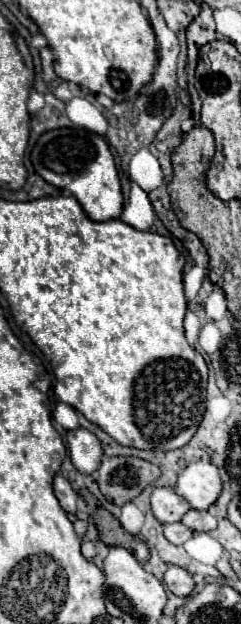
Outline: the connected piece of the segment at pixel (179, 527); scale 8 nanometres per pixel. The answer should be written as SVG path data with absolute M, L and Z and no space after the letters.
M183 523L165 525L165 527L163 527L163 533L165 533L165 537L167 537L173 545L183 545L183 543L193 535L193 531L189 531Z

